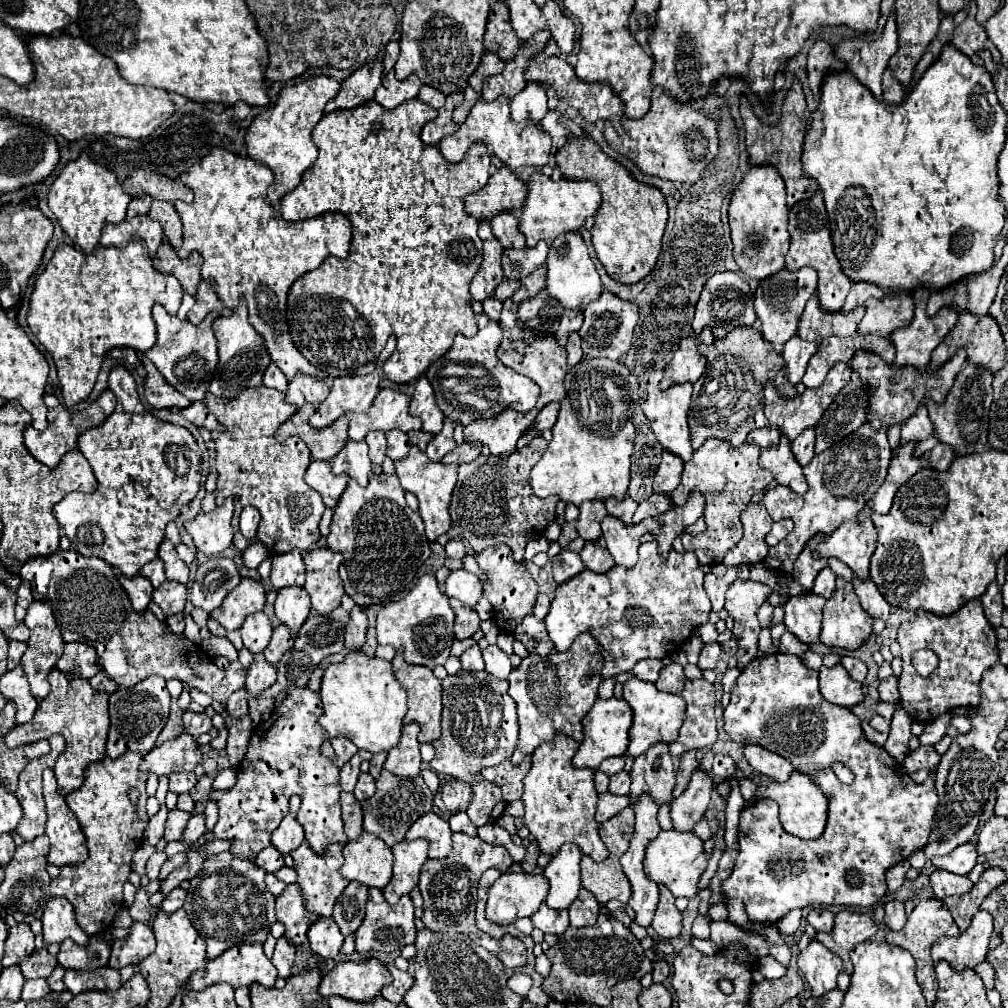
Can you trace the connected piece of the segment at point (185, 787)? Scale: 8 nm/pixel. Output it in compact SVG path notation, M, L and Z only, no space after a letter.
M171 772L169 776L169 790L175 794L189 792L197 782L195 772Z

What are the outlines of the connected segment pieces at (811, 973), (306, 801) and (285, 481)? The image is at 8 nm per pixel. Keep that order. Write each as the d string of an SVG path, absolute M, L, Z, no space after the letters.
M817 940L809 942L809 946L797 956L797 966L811 984L813 996L823 996L837 988L837 974L843 970L841 958Z
M287 688L285 700L275 706L273 716L261 722L249 740L245 760L237 768L237 782L233 788L209 794L209 800L217 802L219 820L213 828L215 838L231 844L231 854L249 860L251 854L259 854L269 844L271 832L287 816L289 798L297 794L301 808L297 820L305 830L305 840L313 852L323 852L333 842L347 842L343 830L341 806L339 806L339 772L347 760L357 754L359 748L347 738L333 738L337 760L331 762L319 754L325 730L317 724L321 714L319 694L311 688Z
M267 386L251 388L235 400L215 400L205 396L205 406L225 426L225 432L213 436L217 444L217 504L229 494L235 494L233 512L233 546L243 552L251 540L239 532L239 514L245 506L253 506L261 514L257 538L273 552L283 554L293 548L307 552L319 540L319 520L325 504L311 486L305 484L303 474L311 462L311 452L301 440L277 442L275 430L295 414L295 404L285 402L285 394Z

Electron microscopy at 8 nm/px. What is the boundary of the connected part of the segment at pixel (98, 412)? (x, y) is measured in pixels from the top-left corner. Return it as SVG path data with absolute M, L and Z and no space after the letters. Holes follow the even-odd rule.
M103 390L103 392L99 394L99 398L97 398L85 412L73 414L73 412L67 410L63 404L59 404L59 400L57 400L53 394L45 394L43 398L45 398L45 406L47 406L47 410L49 410L49 414L47 414L49 426L47 426L43 432L39 432L39 430L27 426L25 432L23 432L23 438L25 438L27 450L33 454L33 458L39 460L41 464L49 466L49 468L55 468L55 466L59 464L61 456L77 446L77 436L79 436L83 430L87 430L91 424L99 426L99 424L115 410L115 404L117 404L113 392L111 392L111 390ZM91 410L93 410L93 412L91 412Z

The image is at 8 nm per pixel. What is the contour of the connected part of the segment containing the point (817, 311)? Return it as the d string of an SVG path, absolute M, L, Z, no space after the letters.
M813 294L813 298L807 300L797 332L803 340L811 340L815 344L827 336L855 336L863 312L863 306L857 306L851 312L823 312L823 308L819 308L819 296Z

